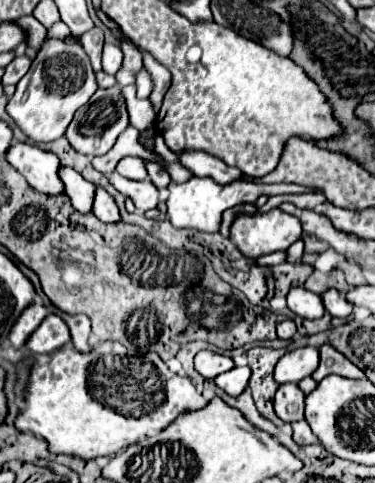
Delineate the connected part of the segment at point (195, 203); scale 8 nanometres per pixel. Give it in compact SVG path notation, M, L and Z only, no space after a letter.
M192 176L190 180L182 184L170 182L168 190L170 190L170 196L166 200L166 206L168 206L168 218L172 226L174 228L196 228L202 232L218 232L222 212L226 208L244 204L244 202L256 202L256 198L262 194L273 196L308 192L306 188L297 184L260 184L254 180L240 180L240 182L232 182L232 186L220 186L218 182L212 182L212 178L200 178L200 176Z

